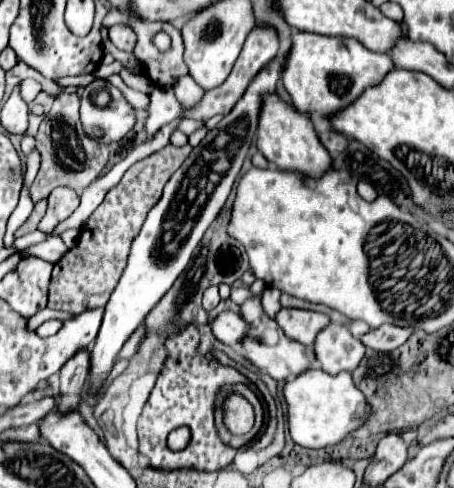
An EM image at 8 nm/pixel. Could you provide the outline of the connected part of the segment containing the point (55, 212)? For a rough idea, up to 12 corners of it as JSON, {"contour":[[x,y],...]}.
{"contour":[[69,187],[49,195],[49,207],[39,229],[51,233],[79,205],[79,195]]}

